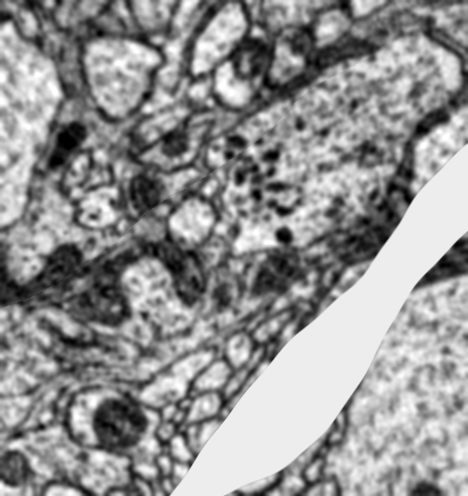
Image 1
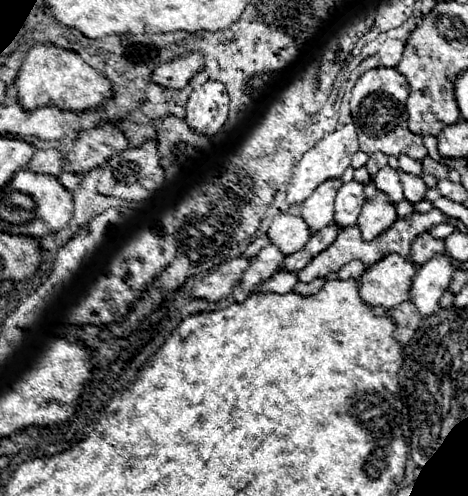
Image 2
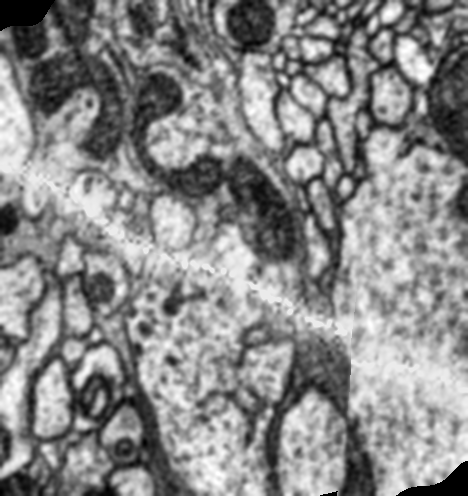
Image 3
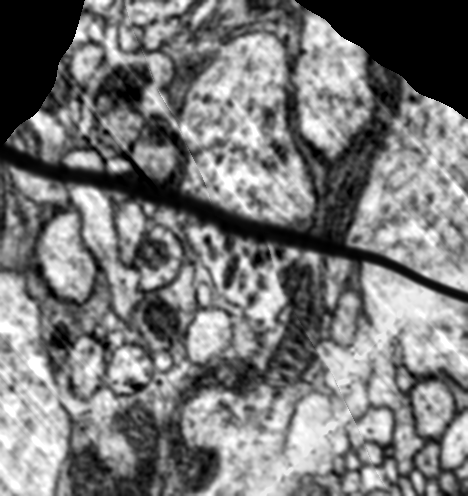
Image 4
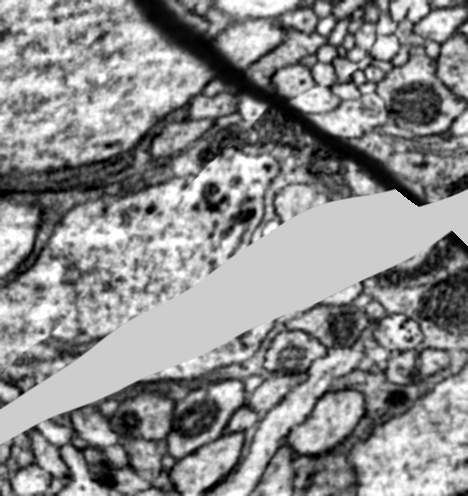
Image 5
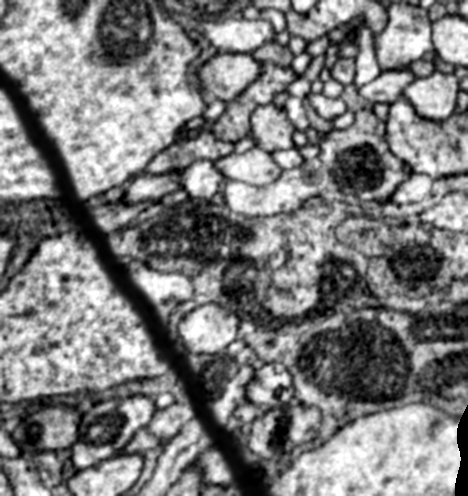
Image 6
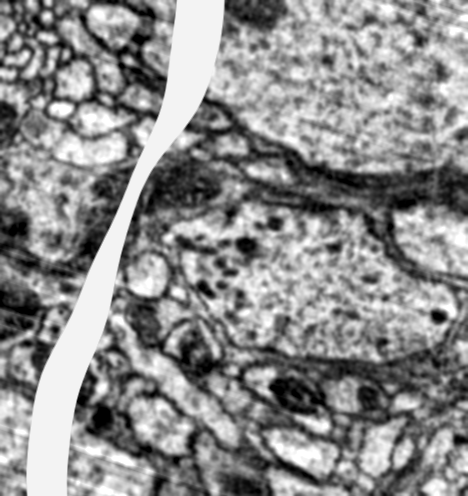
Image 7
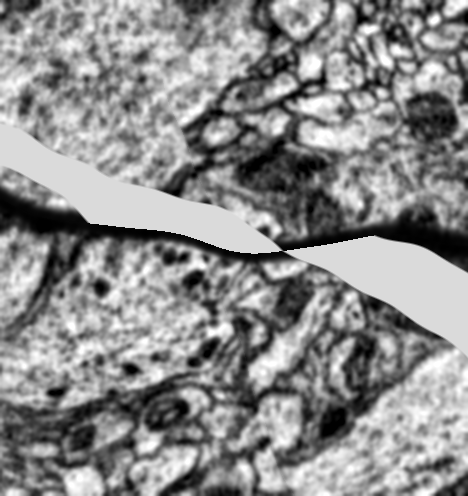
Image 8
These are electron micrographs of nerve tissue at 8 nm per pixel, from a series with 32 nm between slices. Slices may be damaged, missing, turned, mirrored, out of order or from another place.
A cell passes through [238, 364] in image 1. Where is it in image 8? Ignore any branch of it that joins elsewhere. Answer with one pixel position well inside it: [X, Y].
[273, 122]

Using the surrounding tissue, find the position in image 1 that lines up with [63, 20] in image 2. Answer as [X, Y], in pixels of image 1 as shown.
[55, 63]

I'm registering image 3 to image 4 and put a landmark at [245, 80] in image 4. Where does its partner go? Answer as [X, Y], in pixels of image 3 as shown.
[225, 471]

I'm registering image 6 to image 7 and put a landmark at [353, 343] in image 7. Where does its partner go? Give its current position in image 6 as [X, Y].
[37, 380]

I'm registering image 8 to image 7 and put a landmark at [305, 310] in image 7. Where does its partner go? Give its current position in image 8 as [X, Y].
[132, 351]

